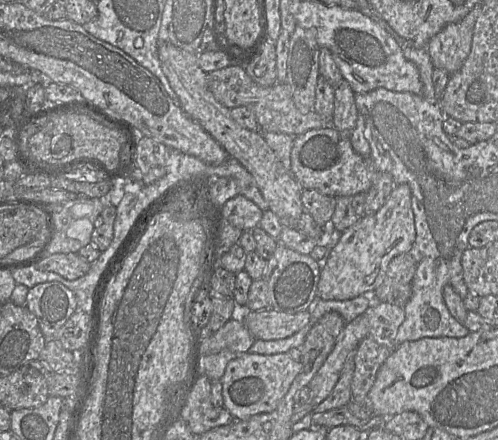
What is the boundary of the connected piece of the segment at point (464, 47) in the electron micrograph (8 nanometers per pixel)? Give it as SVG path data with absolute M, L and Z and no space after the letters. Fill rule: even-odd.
M479 2L462 20L448 24L429 40L427 50L434 68L445 69L449 74L460 70L470 53L474 25L481 9Z

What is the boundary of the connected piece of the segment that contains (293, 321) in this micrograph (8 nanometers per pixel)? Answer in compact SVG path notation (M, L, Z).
M272 308L245 311L243 322L256 340L279 340L291 337L310 321L308 310L286 313Z

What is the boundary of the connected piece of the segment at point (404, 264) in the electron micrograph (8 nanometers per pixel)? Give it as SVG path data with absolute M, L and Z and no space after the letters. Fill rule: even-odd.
M408 254L395 256L389 263L383 282L374 290L380 302L392 303L392 291L398 286L411 284L417 264Z

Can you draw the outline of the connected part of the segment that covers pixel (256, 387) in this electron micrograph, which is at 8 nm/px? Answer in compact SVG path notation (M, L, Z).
M250 351L231 360L221 378L224 407L235 420L248 420L260 413L273 411L302 370L302 363L288 353L263 355Z

